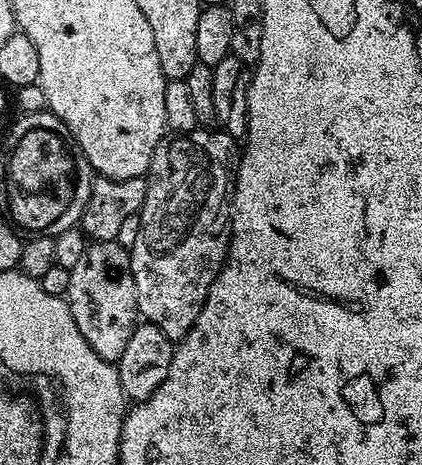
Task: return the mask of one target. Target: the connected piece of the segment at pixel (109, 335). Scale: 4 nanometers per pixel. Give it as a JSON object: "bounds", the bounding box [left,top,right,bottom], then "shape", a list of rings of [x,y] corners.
{"bounds":[65,240,140,361],"shape":[[[116,240],[87,243],[80,262],[76,262],[76,266],[70,269],[70,285],[65,299],[88,346],[92,346],[92,350],[96,350],[100,358],[118,361],[120,354],[124,354],[128,347],[128,338],[132,338],[140,320],[128,249]]]}

